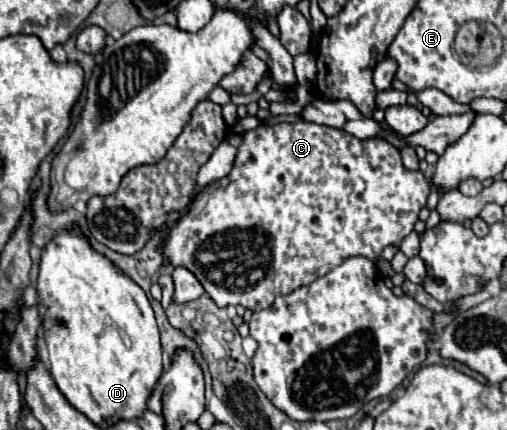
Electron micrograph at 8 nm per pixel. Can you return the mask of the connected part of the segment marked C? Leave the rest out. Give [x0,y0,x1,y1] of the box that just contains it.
[160,123,430,311]

